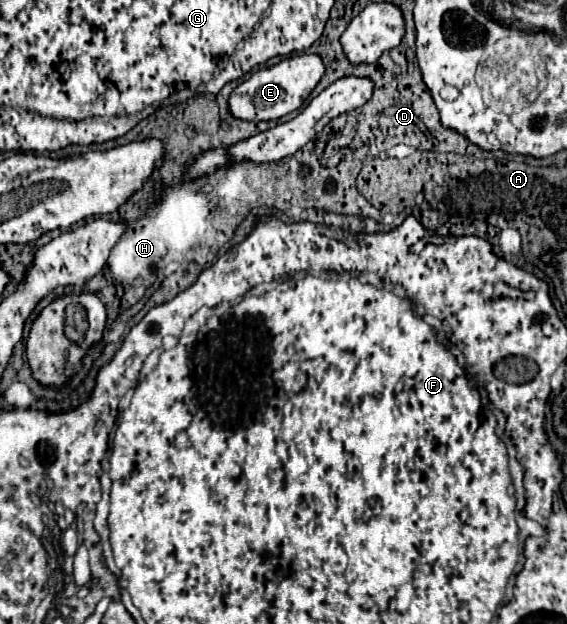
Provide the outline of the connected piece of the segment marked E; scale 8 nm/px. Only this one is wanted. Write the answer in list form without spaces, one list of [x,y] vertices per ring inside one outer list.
[[[295,55],[279,61],[273,67],[259,69],[239,87],[233,89],[229,97],[229,113],[235,119],[255,121],[255,123],[279,119],[291,111],[297,111],[307,101],[307,97],[323,77],[323,73],[325,73],[323,61],[317,55]]]

